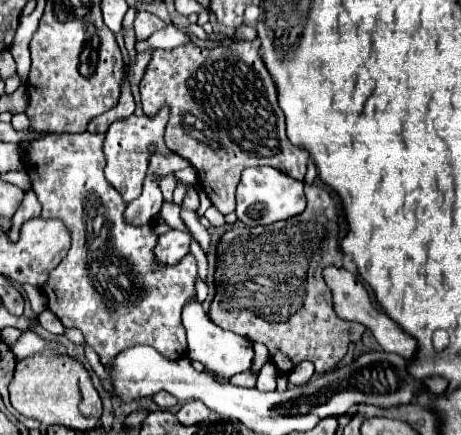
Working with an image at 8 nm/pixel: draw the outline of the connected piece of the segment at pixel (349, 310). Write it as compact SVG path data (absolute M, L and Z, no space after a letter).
M326 266L322 270L322 278L332 294L332 302L334 302L334 312L344 318L344 320L352 320L352 322L360 322L364 324L372 334L374 338L378 340L378 344L386 350L386 352L396 352L396 354L402 354L404 358L412 358L414 352L416 352L416 340L408 334L402 334L402 330L380 310L372 304L366 288L362 286L362 282L346 268L338 268L338 266Z

